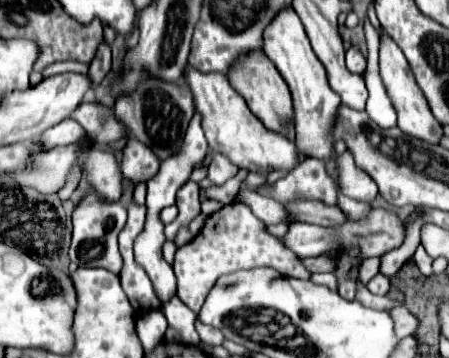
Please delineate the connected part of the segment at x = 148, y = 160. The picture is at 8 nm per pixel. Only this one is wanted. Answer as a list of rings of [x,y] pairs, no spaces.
[[[136,139],[128,141],[128,147],[124,149],[124,159],[122,159],[122,191],[126,189],[128,183],[136,187],[138,183],[144,183],[156,175],[160,167],[160,161],[156,155],[144,145],[138,143]]]

